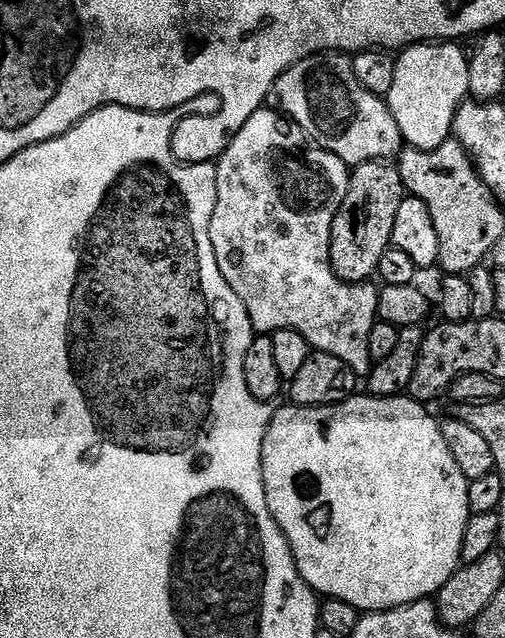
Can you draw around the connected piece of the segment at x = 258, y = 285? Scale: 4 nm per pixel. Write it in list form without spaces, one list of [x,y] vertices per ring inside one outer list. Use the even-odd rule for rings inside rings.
[[[273,107],[257,109],[255,115],[251,115],[251,119],[247,119],[247,123],[243,123],[241,130],[233,136],[232,141],[228,142],[224,148],[225,154],[222,155],[221,161],[216,162],[217,202],[215,203],[215,211],[211,215],[211,227],[209,228],[211,247],[215,251],[219,271],[223,271],[223,279],[227,279],[231,291],[235,291],[235,295],[239,295],[243,307],[247,307],[247,315],[251,319],[254,330],[261,335],[272,335],[280,329],[299,331],[299,335],[303,335],[303,339],[307,339],[309,346],[316,352],[335,355],[335,359],[343,359],[343,363],[347,363],[347,367],[356,371],[358,378],[368,378],[369,370],[374,364],[369,350],[369,340],[371,339],[371,331],[379,320],[377,315],[378,286],[373,286],[373,283],[348,285],[346,281],[340,281],[335,275],[335,271],[329,262],[331,227],[335,223],[335,215],[343,207],[343,199],[347,199],[351,176],[350,166],[346,165],[344,161],[340,161],[334,153],[328,153],[326,149],[317,148],[294,121]]]

